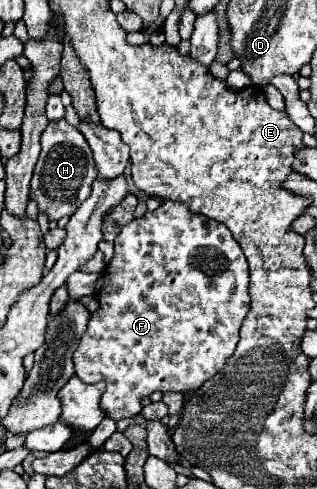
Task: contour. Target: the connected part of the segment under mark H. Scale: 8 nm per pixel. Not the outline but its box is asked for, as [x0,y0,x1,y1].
[31,120,97,222]

